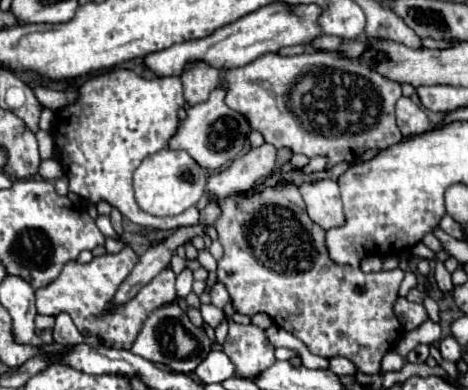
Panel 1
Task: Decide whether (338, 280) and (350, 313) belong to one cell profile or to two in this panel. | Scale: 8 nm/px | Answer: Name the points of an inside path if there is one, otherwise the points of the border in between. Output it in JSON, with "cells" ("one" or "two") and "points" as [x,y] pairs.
{"cells":"one","points":[[339,296]]}

